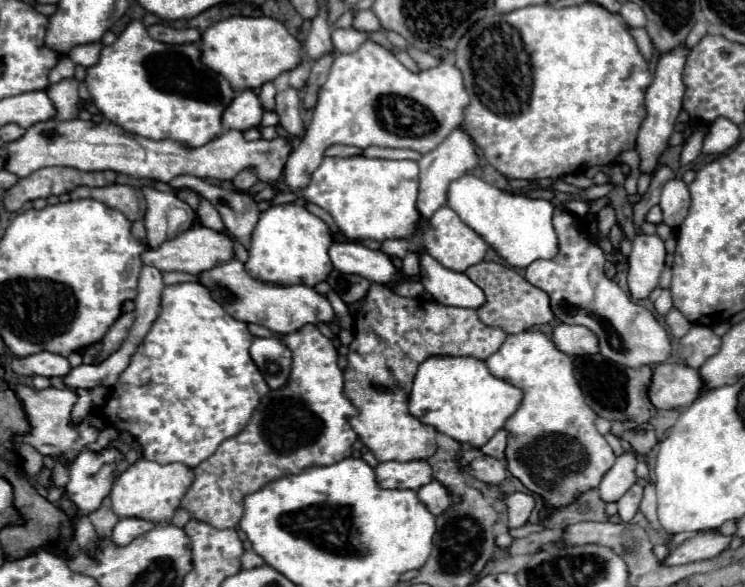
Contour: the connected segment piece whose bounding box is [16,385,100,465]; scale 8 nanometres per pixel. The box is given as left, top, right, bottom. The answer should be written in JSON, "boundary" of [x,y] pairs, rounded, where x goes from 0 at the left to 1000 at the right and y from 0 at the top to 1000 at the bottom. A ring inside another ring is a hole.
{"boundary":[[[24,656],[21,659],[21,673],[30,680],[32,697],[38,704],[38,717],[43,724],[43,738],[35,744],[21,744],[24,755],[38,755],[46,765],[51,765],[56,775],[70,779],[72,785],[86,785],[89,792],[97,792],[99,782],[107,775],[107,768],[113,768],[118,758],[123,758],[132,748],[134,731],[121,724],[115,710],[110,710],[105,721],[97,717],[97,697],[105,683],[102,670],[97,663],[75,663],[75,659],[64,659],[64,663],[46,663],[46,659],[32,659]]]}

